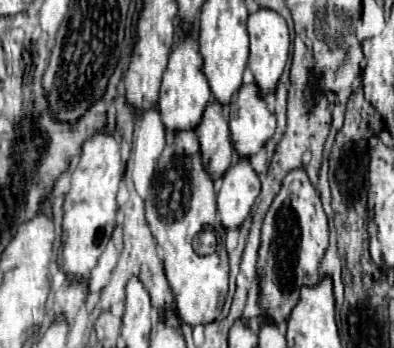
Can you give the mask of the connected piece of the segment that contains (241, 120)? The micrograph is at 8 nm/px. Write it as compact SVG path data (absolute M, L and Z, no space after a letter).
M256 82L242 84L228 110L232 146L236 154L254 156L276 130L276 116L262 98Z

